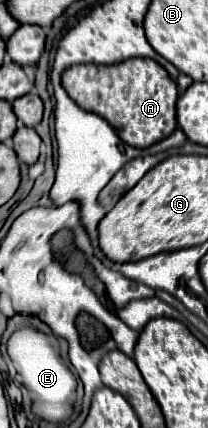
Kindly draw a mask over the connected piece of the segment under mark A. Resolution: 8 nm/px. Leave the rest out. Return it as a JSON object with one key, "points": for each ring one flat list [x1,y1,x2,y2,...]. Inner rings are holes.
{"points":[[126,59,116,65,72,65,62,73,62,87,78,107,106,119,130,147,146,149,176,129,176,83,152,59]]}

